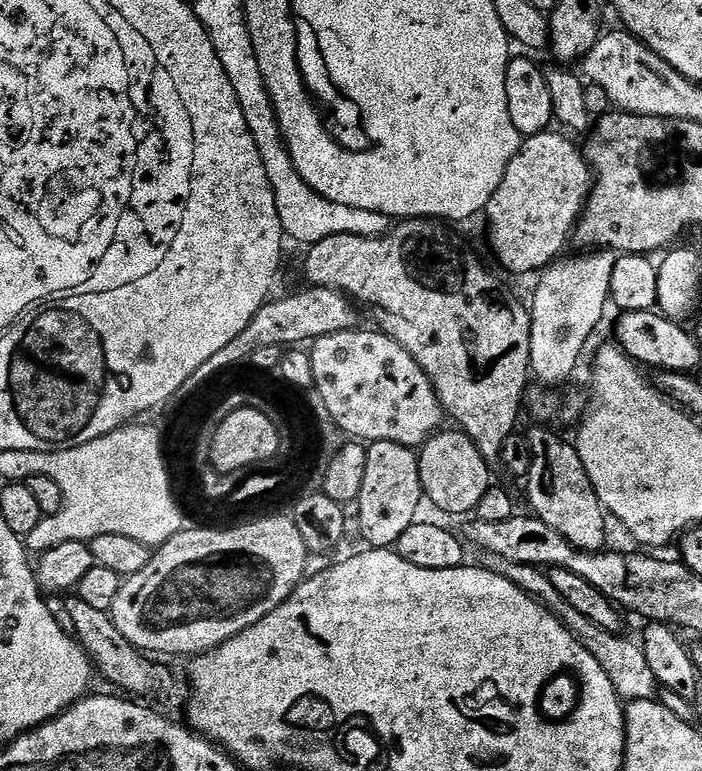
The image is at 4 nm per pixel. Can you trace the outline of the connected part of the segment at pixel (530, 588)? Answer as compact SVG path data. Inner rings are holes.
M489 554L485 555L483 559L485 559L482 560L483 567L514 582L523 592L533 596L542 607L549 608L579 638L582 646L586 646L586 650L590 650L590 654L594 654L594 658L598 658L598 666L602 666L602 670L606 670L606 674L614 682L614 688L621 700L625 702L651 700L657 695L658 685L654 678L654 670L650 670L643 647L637 641L635 644L634 641L627 640L627 635L602 630L602 626L598 626L594 622L590 622L590 618L578 614L578 610L574 610L574 606L570 606L570 602L566 602L566 598L562 598L562 594L558 594L558 590L554 590L554 582L550 582L547 571L534 568L530 564L506 562L506 558L498 558Z

